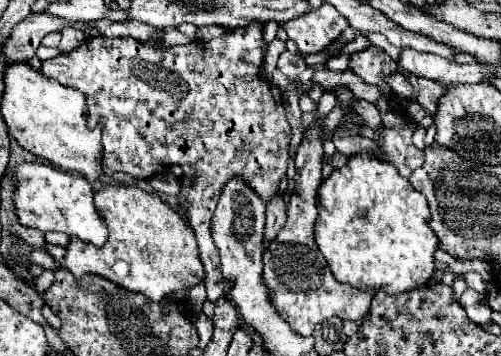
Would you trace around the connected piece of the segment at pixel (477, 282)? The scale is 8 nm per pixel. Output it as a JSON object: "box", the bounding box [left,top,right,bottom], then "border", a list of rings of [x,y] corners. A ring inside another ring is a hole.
{"box":[463,273,485,293],"border":[[[465,273],[463,279],[465,279],[465,283],[467,283],[469,289],[475,289],[479,293],[485,293],[485,283],[483,283],[483,279],[481,279],[479,273]]]}

